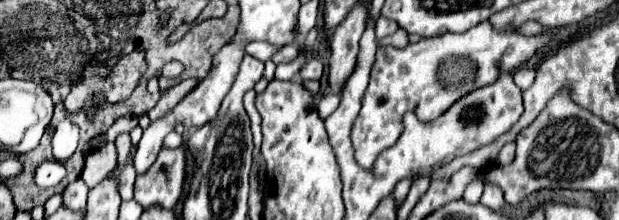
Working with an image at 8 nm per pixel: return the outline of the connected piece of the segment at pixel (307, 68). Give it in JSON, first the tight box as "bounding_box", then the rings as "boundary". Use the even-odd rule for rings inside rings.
{"bounding_box":[298,61,324,81],"boundary":[[[308,61],[304,67],[302,67],[302,71],[298,73],[300,77],[302,77],[302,81],[308,81],[308,79],[318,79],[320,75],[322,75],[322,69],[324,69],[324,65],[320,63],[320,61]]]}

